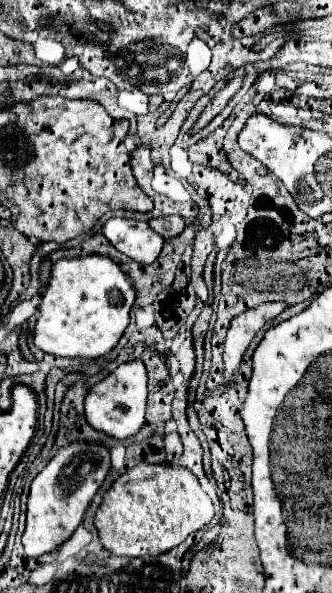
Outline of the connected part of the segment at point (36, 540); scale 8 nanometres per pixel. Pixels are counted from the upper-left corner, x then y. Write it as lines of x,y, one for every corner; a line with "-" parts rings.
72,443
62,447
52,461
36,475
30,485
28,511
26,511
26,531
22,535
24,553
28,557
40,557
58,549
74,531
76,515
84,515
94,493
100,489
104,477
110,471
110,451
104,445
78,445

